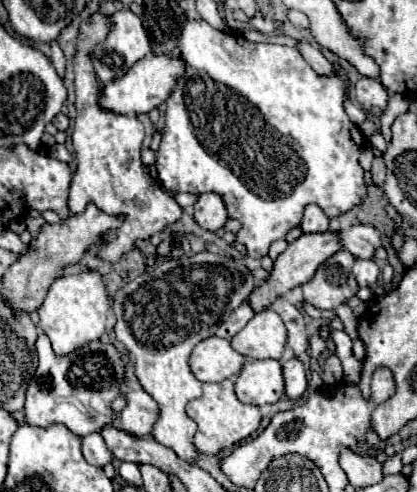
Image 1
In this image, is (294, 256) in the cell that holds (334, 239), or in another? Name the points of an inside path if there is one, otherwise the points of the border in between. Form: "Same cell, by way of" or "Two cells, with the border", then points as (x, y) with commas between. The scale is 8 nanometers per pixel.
Same cell, by way of (326, 250)

